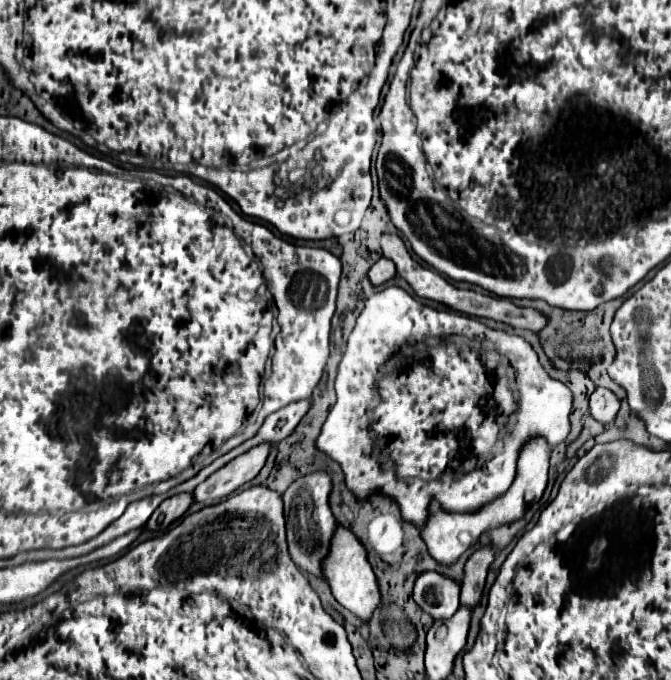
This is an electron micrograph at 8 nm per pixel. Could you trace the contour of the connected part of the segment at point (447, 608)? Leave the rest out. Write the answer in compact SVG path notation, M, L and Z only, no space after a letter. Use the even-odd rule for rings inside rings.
M424 572L414 584L414 602L434 620L448 620L460 608L460 586L436 572Z

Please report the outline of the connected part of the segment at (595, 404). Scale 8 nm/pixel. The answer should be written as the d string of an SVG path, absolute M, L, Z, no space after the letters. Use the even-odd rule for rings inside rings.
M596 388L590 398L590 414L600 424L614 422L616 414L620 410L620 400L606 388Z

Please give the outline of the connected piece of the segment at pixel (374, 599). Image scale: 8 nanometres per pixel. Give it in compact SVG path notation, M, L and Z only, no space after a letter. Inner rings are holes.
M342 526L336 528L336 536L332 538L332 552L328 554L328 560L324 564L324 574L328 576L328 584L334 598L362 622L370 622L374 610L380 606L380 586L376 574L372 572L372 566L366 560L364 546L354 534L350 534Z

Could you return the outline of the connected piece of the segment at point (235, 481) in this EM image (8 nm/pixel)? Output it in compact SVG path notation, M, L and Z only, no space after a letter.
M260 444L252 450L248 450L244 456L234 458L224 468L220 468L216 474L212 474L208 480L204 480L194 490L196 502L220 502L234 490L238 490L242 484L250 482L264 466L270 446Z

